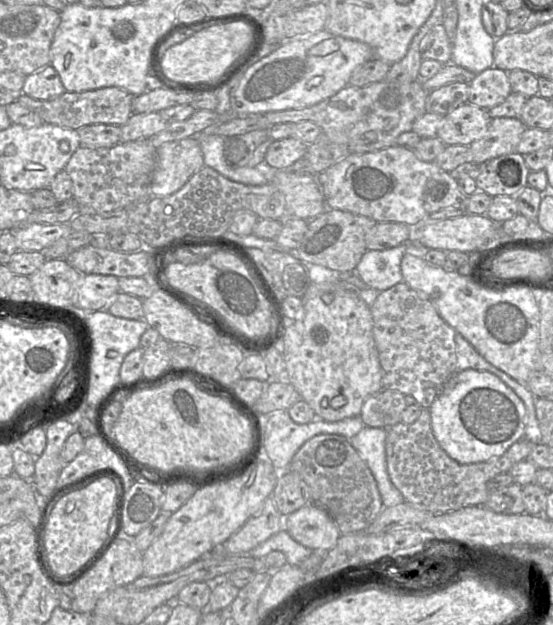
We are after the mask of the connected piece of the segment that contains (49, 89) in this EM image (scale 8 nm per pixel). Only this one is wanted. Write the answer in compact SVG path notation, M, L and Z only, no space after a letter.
M47 65L25 77L22 93L38 100L53 100L65 92L56 69Z

